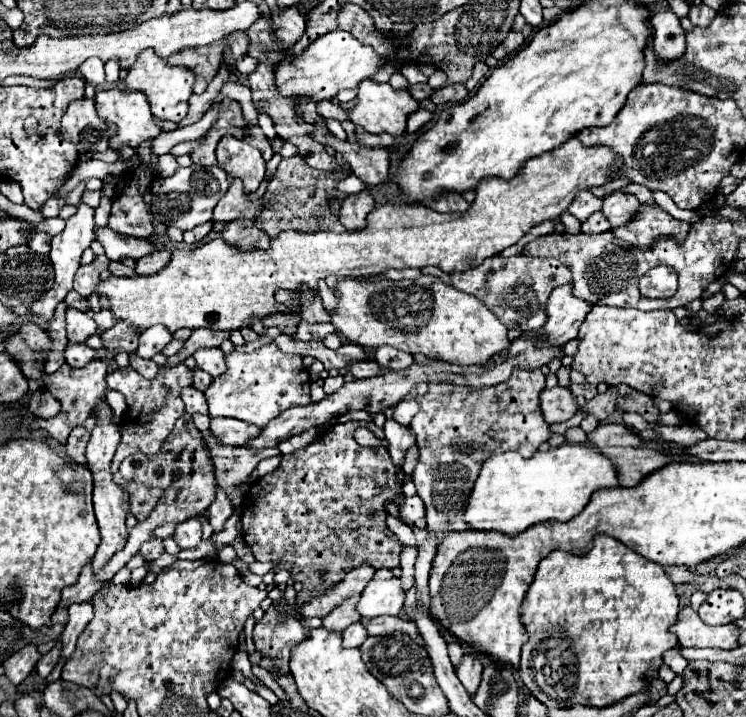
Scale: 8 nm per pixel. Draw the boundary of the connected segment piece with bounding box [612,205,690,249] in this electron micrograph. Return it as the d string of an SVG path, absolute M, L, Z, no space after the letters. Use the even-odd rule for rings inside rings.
M642 205L634 221L630 221L626 227L612 229L612 233L618 239L624 239L626 243L634 247L644 249L644 247L652 247L660 237L678 239L678 243L682 243L682 239L686 239L688 235L688 229L690 229L688 223L676 221L668 213L664 213L660 207Z

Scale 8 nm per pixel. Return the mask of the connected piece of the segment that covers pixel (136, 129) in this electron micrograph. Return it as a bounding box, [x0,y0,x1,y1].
[96,89,160,151]

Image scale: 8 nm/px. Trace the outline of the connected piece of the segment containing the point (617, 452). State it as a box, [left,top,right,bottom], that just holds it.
[602,447,672,487]

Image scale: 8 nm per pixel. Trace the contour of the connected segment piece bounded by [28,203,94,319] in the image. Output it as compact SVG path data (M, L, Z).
M80 203L78 207L78 213L74 217L70 217L66 221L66 229L56 235L52 239L52 265L54 265L54 271L56 271L56 281L54 281L54 287L50 291L46 291L46 295L42 295L38 301L34 301L28 309L44 319L52 319L54 315L54 309L56 305L66 297L66 293L72 289L72 279L74 279L74 273L78 271L80 267L80 255L86 247L90 247L90 243L94 241L94 209Z

